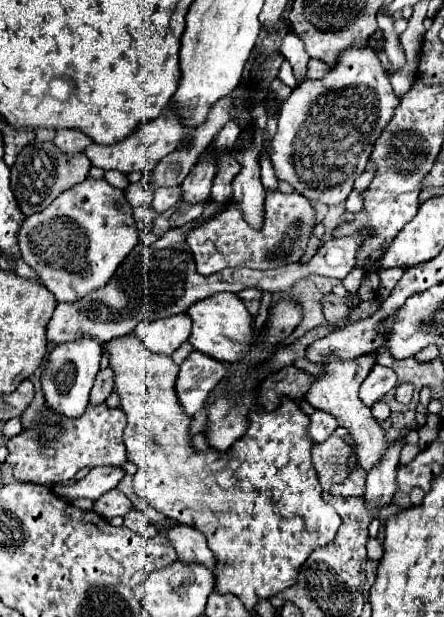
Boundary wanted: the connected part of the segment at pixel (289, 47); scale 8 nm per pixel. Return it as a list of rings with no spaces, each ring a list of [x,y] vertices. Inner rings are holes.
[[[288,32],[282,46],[280,46],[280,54],[290,62],[292,72],[298,80],[302,80],[306,76],[306,64],[308,64],[308,56],[304,52],[304,44],[302,40],[298,40],[298,36],[294,36],[294,32]]]

